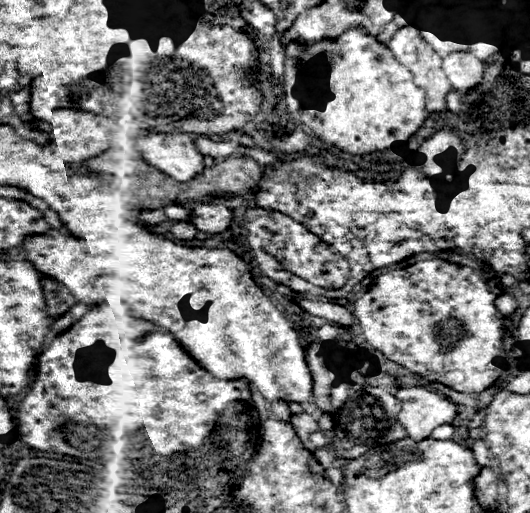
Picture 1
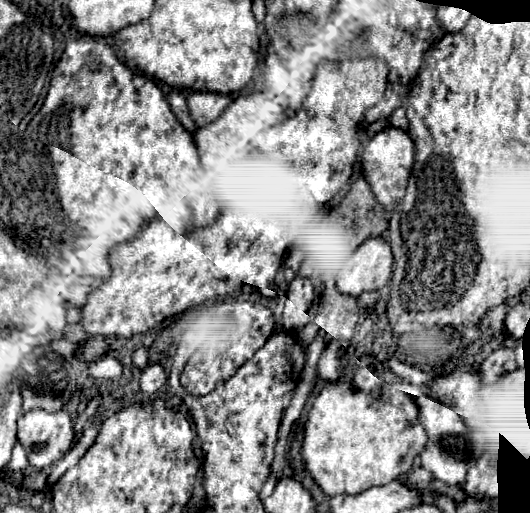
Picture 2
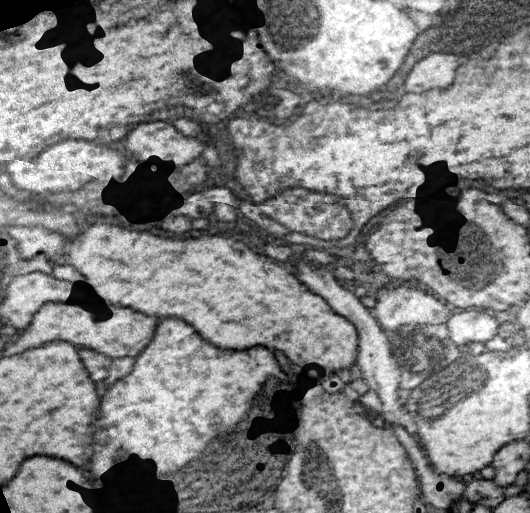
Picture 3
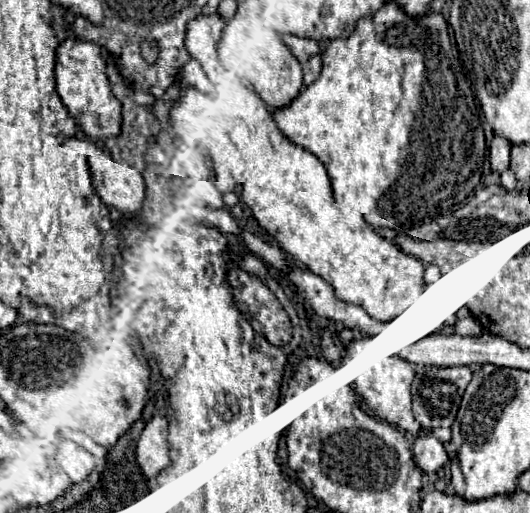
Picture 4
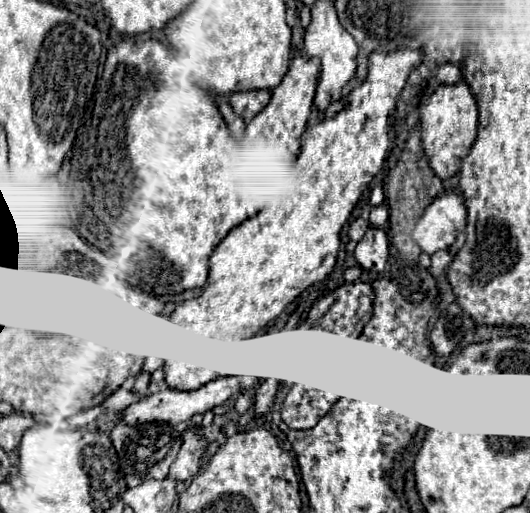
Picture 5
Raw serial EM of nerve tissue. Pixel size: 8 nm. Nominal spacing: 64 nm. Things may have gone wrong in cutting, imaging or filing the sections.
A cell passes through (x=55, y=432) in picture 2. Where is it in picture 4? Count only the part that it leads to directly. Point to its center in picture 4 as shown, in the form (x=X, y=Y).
(x=429, y=453)

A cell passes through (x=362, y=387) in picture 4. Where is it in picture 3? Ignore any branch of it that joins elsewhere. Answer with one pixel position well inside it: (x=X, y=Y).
(x=396, y=307)

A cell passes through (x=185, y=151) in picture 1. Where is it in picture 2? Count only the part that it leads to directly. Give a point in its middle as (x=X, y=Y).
(x=369, y=267)

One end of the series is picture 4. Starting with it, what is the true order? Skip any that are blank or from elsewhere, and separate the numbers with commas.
4, 3, 5, 1, 2

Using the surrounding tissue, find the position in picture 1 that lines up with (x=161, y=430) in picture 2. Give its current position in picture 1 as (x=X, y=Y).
(x=391, y=299)

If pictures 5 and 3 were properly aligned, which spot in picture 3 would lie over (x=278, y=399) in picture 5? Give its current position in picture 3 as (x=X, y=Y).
(x=328, y=245)

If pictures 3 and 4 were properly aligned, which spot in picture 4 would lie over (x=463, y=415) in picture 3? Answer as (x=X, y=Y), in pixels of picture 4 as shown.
(x=511, y=410)

